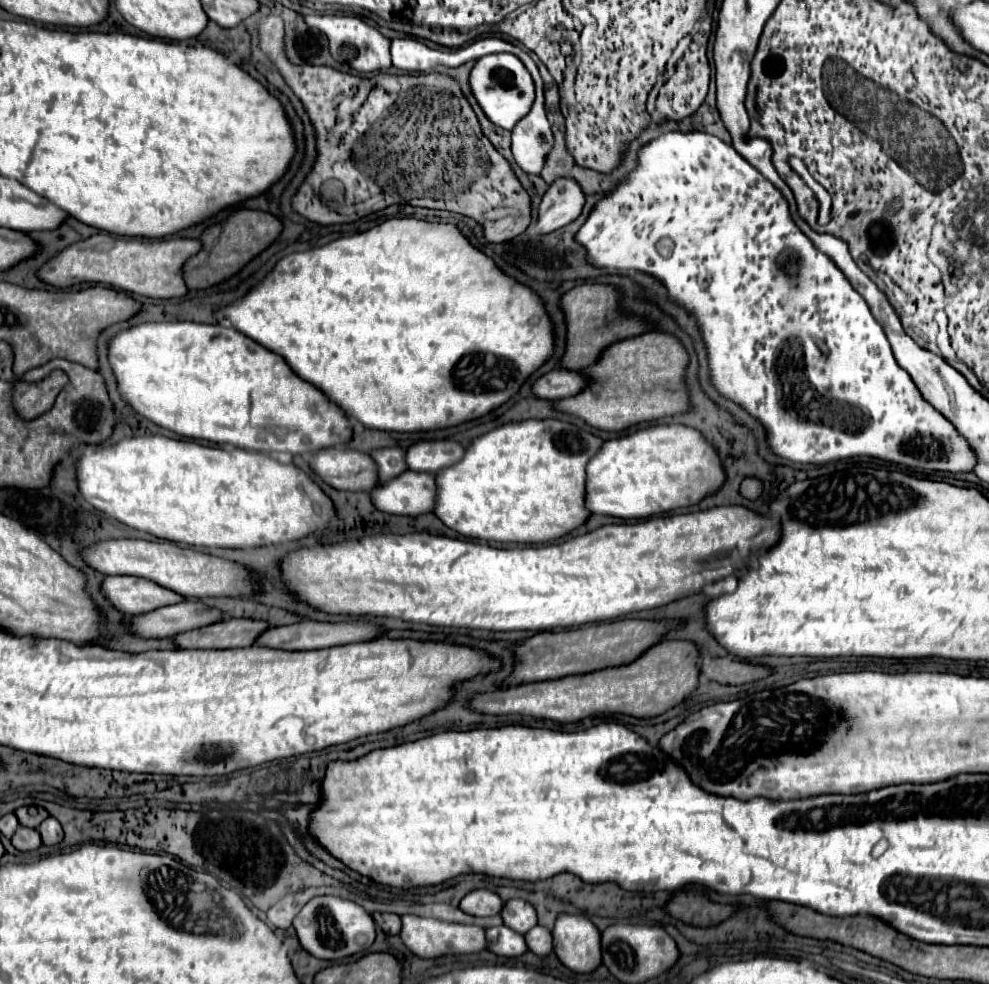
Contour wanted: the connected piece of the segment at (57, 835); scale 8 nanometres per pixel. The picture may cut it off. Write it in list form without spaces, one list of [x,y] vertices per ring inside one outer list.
[[[47,818],[39,826],[39,834],[41,834],[45,846],[55,846],[55,844],[59,844],[63,840],[63,828],[55,818]]]

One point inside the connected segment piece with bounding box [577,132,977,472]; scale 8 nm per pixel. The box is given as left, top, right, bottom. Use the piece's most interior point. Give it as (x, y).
(740, 264)

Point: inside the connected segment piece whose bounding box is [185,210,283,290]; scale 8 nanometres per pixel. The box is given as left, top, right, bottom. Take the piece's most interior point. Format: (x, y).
(247, 233)

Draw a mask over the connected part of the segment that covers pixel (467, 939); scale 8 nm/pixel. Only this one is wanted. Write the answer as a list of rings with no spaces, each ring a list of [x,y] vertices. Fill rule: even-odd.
[[[401,916],[403,920],[403,930],[401,930],[401,940],[405,946],[417,954],[419,958],[439,958],[447,954],[479,954],[485,950],[485,930],[479,926],[465,926],[465,924],[451,924],[451,922],[441,922],[433,918],[421,918],[421,916]]]

